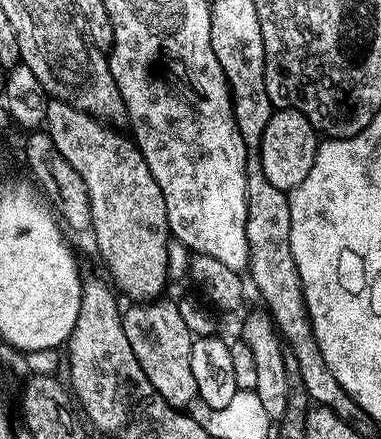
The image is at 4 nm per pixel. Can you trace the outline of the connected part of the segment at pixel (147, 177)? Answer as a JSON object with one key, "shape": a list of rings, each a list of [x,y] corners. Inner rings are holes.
{"shape":[[[55,99],[49,100],[46,107],[46,131],[54,139],[54,147],[62,151],[62,159],[86,183],[92,212],[90,233],[96,236],[96,249],[112,276],[111,284],[121,294],[124,292],[129,302],[148,303],[159,298],[164,284],[170,281],[166,203],[140,146],[116,129],[119,128]]]}

